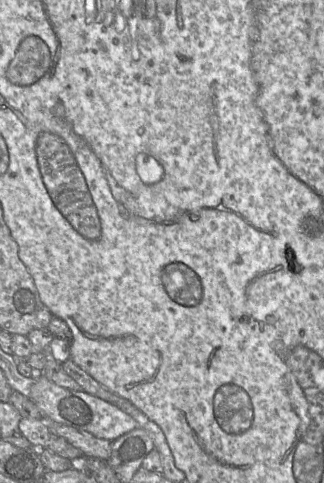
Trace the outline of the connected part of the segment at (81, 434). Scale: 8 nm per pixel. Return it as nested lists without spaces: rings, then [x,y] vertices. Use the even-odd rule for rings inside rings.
[[[43,420],[48,424],[51,433],[65,438],[70,444],[78,448],[83,456],[107,461],[111,455],[111,442],[98,438],[93,434],[67,426],[51,420]]]

